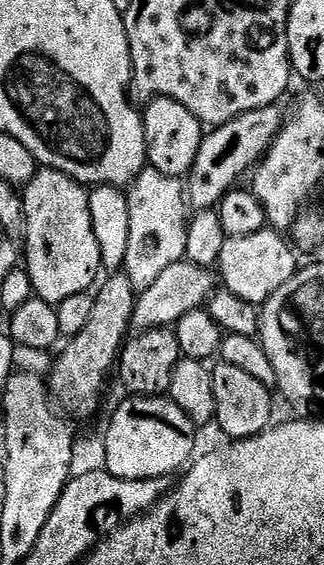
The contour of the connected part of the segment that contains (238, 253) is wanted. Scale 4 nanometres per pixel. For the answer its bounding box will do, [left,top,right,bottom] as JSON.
[217,229,297,305]

